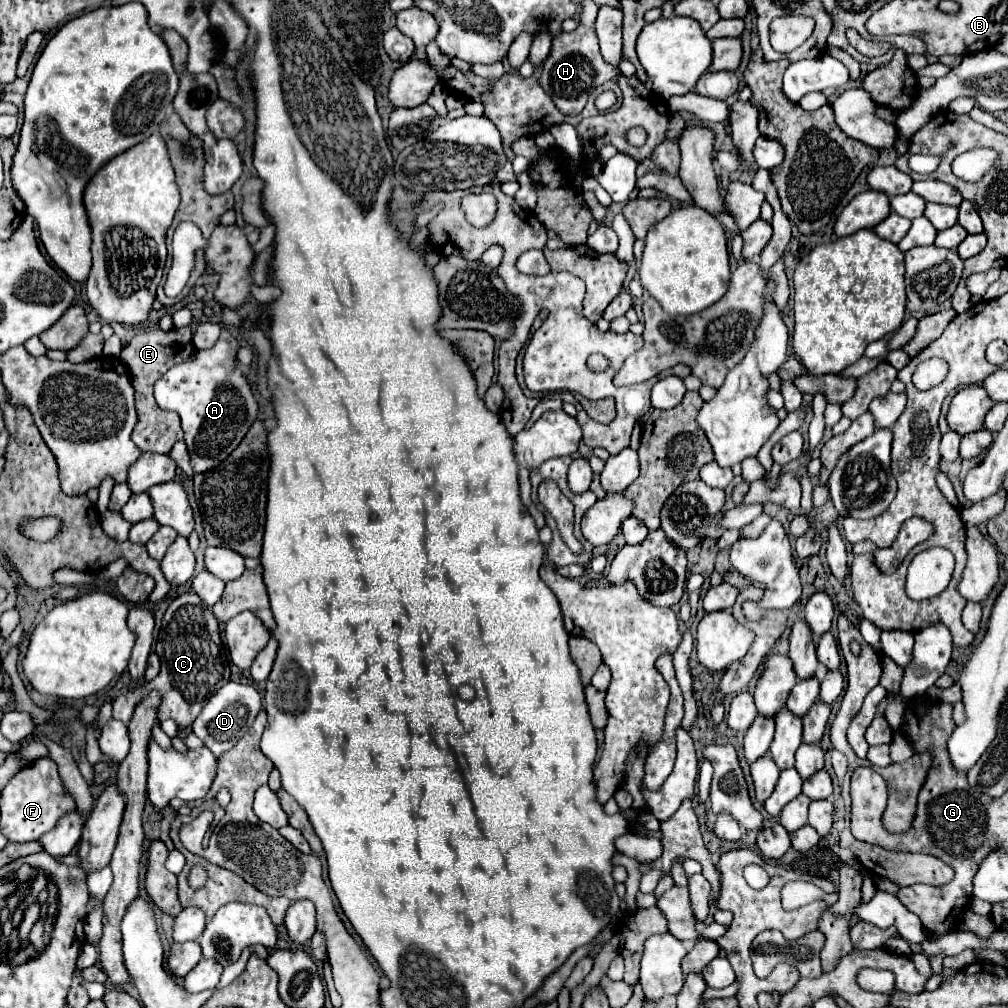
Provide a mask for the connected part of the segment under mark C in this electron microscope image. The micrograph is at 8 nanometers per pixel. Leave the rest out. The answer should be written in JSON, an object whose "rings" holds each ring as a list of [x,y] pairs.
{"rings":[[[185,592],[177,596],[161,622],[159,638],[155,644],[155,652],[161,658],[161,672],[155,680],[139,684],[133,692],[127,692],[125,696],[119,696],[113,700],[113,718],[123,720],[125,724],[131,720],[133,710],[137,702],[147,696],[153,688],[163,694],[163,702],[159,706],[159,720],[175,720],[177,728],[189,728],[197,714],[203,710],[211,694],[215,694],[223,684],[231,680],[229,662],[221,654],[221,634],[219,634],[219,622],[215,620],[211,608],[207,608],[199,596],[193,592]]]}

